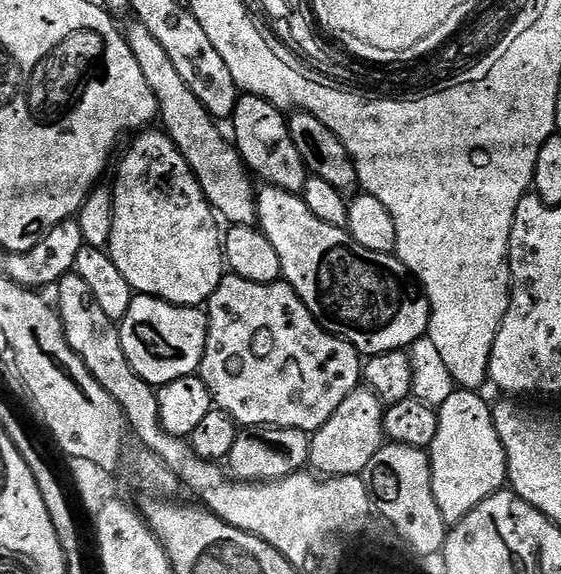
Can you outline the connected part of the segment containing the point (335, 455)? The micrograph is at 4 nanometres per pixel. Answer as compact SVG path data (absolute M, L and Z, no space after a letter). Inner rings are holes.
M358 387L338 403L338 411L322 423L322 427L311 434L308 465L324 477L354 477L363 474L365 467L374 459L380 446L385 444L385 405L366 387Z

